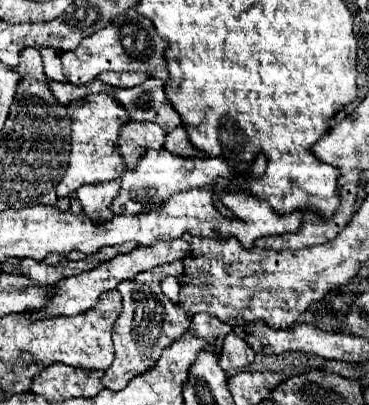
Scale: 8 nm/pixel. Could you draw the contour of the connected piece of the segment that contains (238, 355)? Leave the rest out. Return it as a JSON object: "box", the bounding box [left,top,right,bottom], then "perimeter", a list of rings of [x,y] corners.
{"box":[220,332,254,372],"perimeter":[[[230,332],[224,338],[224,348],[220,352],[220,366],[224,372],[236,372],[246,368],[252,360],[254,360],[254,350],[246,344],[244,338],[236,336],[234,332]]]}

